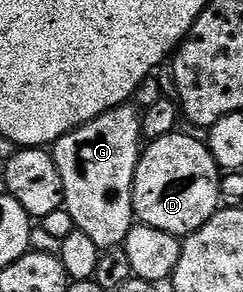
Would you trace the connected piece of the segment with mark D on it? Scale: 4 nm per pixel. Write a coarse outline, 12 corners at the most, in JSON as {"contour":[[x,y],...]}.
{"contour":[[204,139],[144,145],[134,217],[178,238],[223,204]]}

